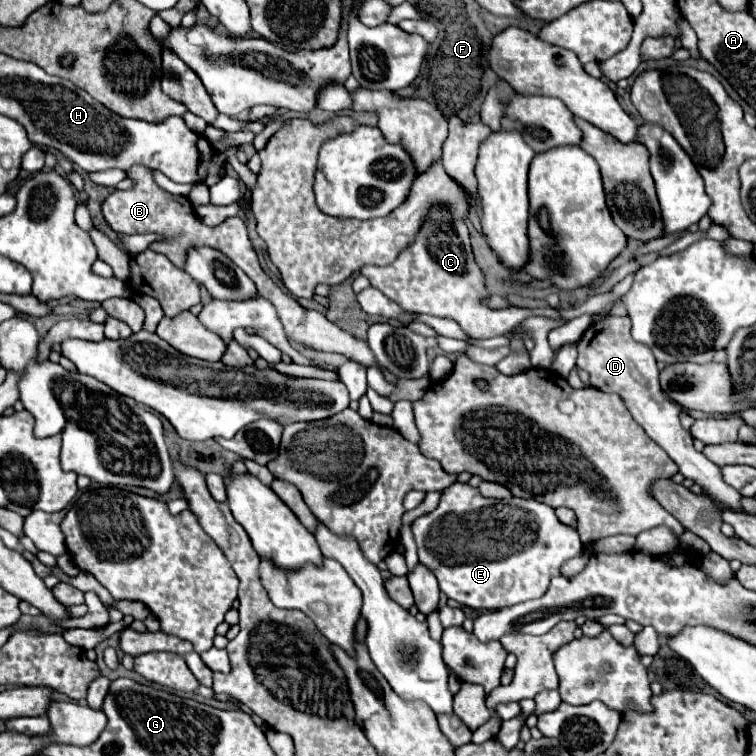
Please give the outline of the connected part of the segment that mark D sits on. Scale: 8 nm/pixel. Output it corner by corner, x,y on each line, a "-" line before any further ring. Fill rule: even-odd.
609,316
605,322
593,324
583,334
581,342
577,344
577,350
579,350
577,366
591,374
591,384
597,390
619,394
625,400
627,408
631,410
633,418
677,462
679,472
685,478
691,478
695,484
699,484
711,496
713,502
731,508
735,512
743,512
741,494
723,480
719,466
715,466
701,452
695,450
693,436
679,422
681,408
663,396
659,386
657,360
653,352
645,348
645,344
639,344
631,338
631,320
627,316
625,318

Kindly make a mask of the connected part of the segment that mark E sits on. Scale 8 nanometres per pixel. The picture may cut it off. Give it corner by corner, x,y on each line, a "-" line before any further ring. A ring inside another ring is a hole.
467,482
441,490
437,508
413,520
411,532
419,548
419,562
435,574
439,590
475,610
497,610
541,598
551,578
561,574
561,566
583,554
579,532
561,524
551,506
531,498
485,498
-
471,512
475,512
475,526
459,526
459,518

